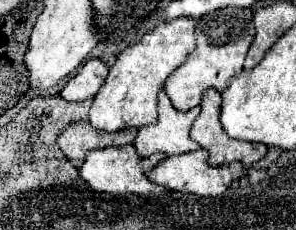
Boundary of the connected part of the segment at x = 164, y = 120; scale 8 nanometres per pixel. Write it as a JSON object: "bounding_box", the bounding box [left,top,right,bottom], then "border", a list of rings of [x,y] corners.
{"bounding_box":[135,91,199,157],"border":[[[165,91],[159,93],[159,119],[153,125],[141,127],[135,139],[135,149],[141,157],[149,157],[157,151],[165,155],[181,155],[199,149],[189,131],[199,115],[199,107],[191,111],[177,111]]]}

